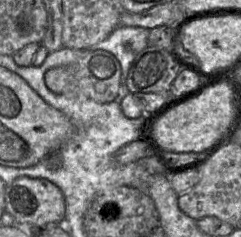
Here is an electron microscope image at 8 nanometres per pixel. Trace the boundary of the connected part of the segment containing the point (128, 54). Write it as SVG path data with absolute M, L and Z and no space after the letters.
M118 26L105 40L88 49L102 49L113 54L121 65L121 85L115 102L119 103L127 96L127 75L135 57L148 46L149 30L143 27Z

